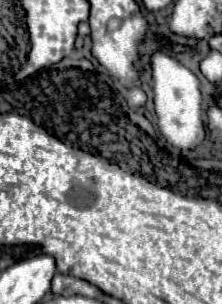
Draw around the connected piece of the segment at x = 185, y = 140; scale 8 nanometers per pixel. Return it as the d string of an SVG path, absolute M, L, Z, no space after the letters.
M158 50L150 58L152 80L154 80L154 110L158 116L158 128L164 138L182 150L194 148L204 140L204 120L202 120L202 94L200 80L174 56Z

